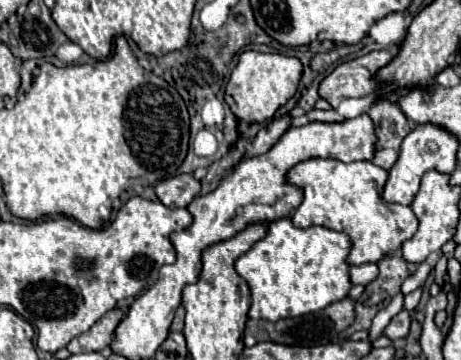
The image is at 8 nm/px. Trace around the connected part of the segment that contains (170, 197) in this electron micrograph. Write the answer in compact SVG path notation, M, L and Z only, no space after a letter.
M182 173L156 183L156 195L166 207L186 207L200 193L200 181Z

